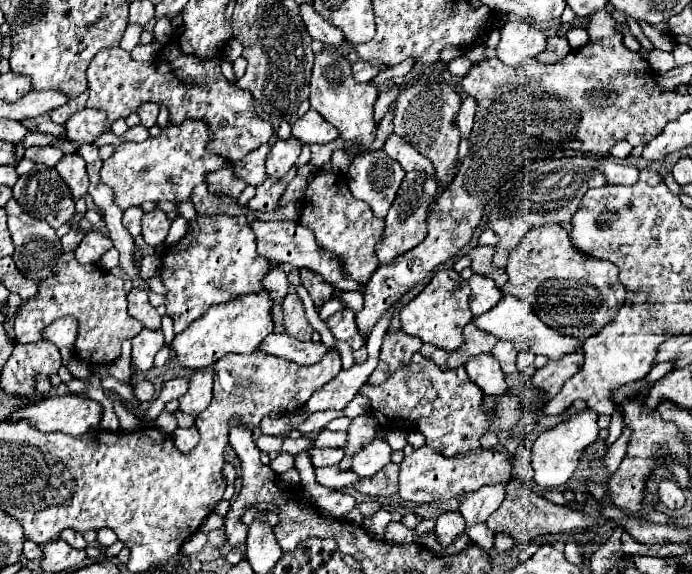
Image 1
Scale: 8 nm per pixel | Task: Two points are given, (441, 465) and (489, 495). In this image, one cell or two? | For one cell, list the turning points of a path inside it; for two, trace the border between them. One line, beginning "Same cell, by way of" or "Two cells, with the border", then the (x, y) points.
Two cells, with the border (460, 499), (464, 494), (468, 494), (468, 492), (473, 492), (474, 490), (479, 490), (480, 488), (483, 488), (487, 485), (505, 485)

